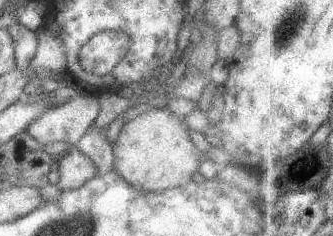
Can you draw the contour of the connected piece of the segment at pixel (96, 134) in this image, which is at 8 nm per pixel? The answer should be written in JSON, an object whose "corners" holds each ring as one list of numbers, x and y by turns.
{"corners":[[88,128,75,143,75,148,93,161,96,174,105,174,112,168,112,144,104,138,106,129,99,131]]}

